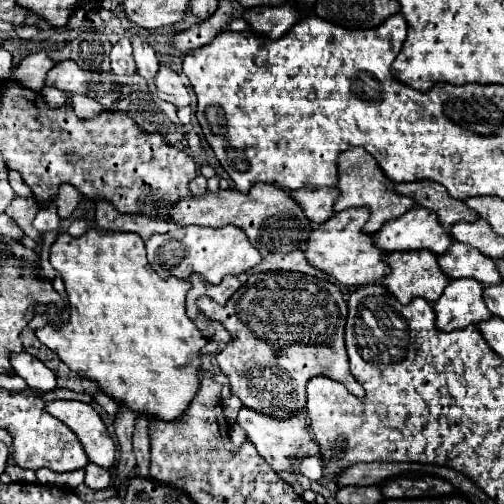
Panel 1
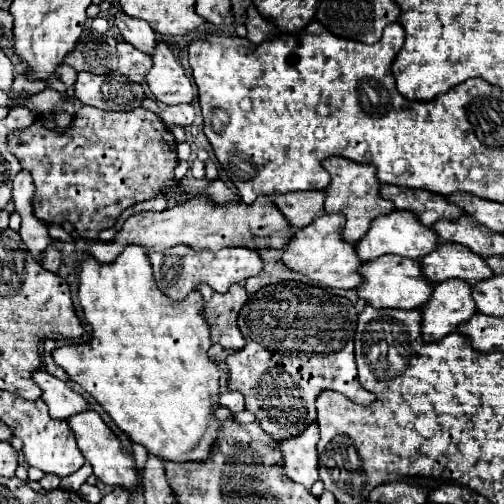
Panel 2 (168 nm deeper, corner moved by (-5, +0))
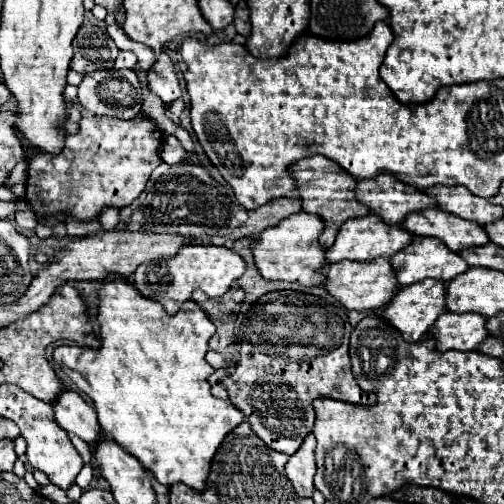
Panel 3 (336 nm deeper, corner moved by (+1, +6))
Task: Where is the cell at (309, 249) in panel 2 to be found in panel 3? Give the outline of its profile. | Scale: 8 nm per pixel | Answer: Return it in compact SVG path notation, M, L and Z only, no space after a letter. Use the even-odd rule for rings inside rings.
M296 213L280 221L276 227L268 227L262 231L254 245L250 245L254 253L256 267L266 281L288 281L298 285L322 285L322 269L326 265L324 253L326 249L318 245L318 237L322 233L322 221L310 213Z

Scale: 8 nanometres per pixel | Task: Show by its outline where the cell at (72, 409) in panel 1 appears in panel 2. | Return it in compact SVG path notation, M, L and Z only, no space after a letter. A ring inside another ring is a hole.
M86 409L82 413L76 413L68 419L74 435L76 435L76 441L78 441L78 449L82 451L84 459L92 465L94 469L94 475L104 481L106 485L110 487L126 487L130 491L136 489L138 485L138 477L136 477L136 471L134 471L134 459L132 455L124 449L124 445L120 443L120 439L108 429L108 425L100 419L100 415L94 411L94 409Z

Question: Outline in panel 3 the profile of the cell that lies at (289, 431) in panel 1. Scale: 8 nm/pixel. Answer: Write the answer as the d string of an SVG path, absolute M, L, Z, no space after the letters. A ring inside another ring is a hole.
M310 433L298 453L294 453L286 465L286 475L294 487L294 491L300 497L312 497L314 493L314 473L316 473L316 463L314 463L314 449L316 449L316 439Z

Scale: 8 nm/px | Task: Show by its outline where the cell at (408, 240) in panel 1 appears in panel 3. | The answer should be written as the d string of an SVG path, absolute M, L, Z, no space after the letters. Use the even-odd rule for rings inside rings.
M374 215L350 219L338 229L334 245L326 249L326 263L338 263L344 259L350 259L350 261L370 261L376 257L390 259L392 253L398 253L398 249L404 249L406 243L410 243L410 237L412 235L404 233L402 227L386 225L380 217L374 217Z

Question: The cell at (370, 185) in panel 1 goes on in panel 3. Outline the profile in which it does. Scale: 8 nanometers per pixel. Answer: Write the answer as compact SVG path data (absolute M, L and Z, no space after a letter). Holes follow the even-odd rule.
M314 155L314 157L302 159L294 165L290 165L290 173L296 179L298 199L302 201L302 211L314 213L324 221L324 233L318 239L322 247L330 247L334 243L334 237L344 221L370 213L370 211L366 211L364 205L358 205L358 201L354 197L356 179L348 177L348 173L340 165L336 165L334 161L330 161L322 155Z

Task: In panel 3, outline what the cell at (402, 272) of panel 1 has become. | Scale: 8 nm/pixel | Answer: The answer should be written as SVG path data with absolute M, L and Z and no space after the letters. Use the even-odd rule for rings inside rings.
M384 257L372 261L340 261L338 265L326 265L322 267L322 275L326 277L324 289L348 311L376 311L386 305L390 297L394 297L394 291L398 291L398 285L394 285L394 273L390 273L390 261Z

